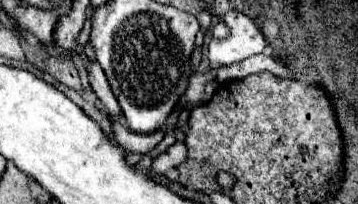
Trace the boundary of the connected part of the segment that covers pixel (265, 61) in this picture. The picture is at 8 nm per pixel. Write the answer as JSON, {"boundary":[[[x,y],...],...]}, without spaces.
{"boundary":[[[253,55],[253,57],[247,57],[235,65],[229,65],[229,67],[221,67],[217,71],[217,81],[223,83],[223,81],[231,81],[231,79],[243,79],[247,75],[253,75],[253,73],[261,73],[261,71],[269,71],[277,77],[287,77],[291,79],[291,71],[281,65],[281,61],[277,61],[275,57],[269,57],[269,55]]]}

